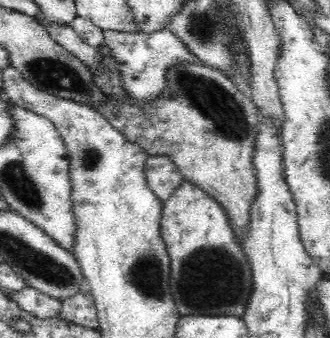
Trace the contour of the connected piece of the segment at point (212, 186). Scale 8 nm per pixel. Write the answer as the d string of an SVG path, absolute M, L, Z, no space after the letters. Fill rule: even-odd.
M100 43L100 61L98 72L93 76L95 85L100 87L105 95L105 103L93 108L101 113L122 135L139 145L150 156L168 156L182 172L184 179L203 189L210 197L224 208L232 226L234 236L242 241L247 236L248 217L251 206L258 195L258 181L254 166L255 141L258 133L258 113L256 104L238 90L228 76L220 70L215 70L199 63L182 63L167 69L167 87L154 99L154 103L142 104L133 99L121 84L119 66L113 60L109 47Z

